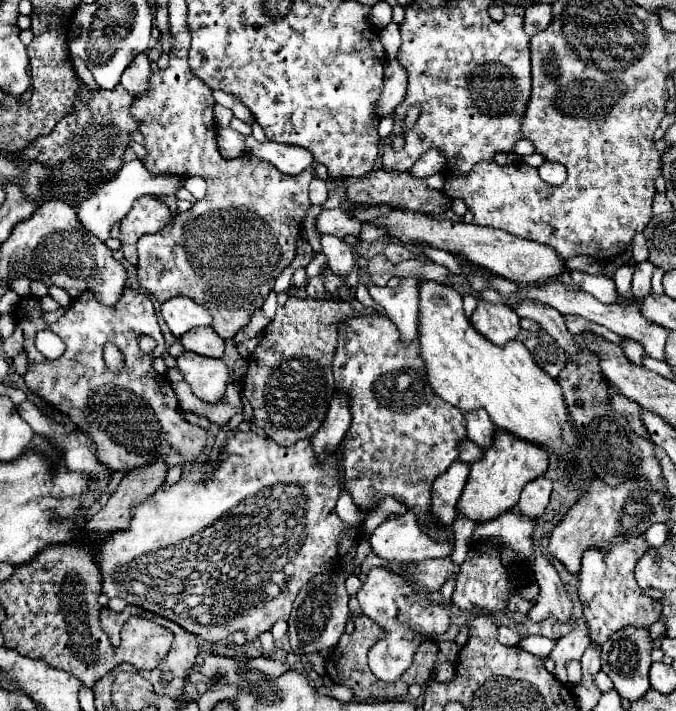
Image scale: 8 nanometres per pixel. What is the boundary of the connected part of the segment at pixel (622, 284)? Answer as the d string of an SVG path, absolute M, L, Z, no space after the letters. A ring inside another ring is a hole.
M622 265L616 273L614 273L614 283L618 287L618 291L624 295L632 295L630 291L630 283L632 283L632 273L634 273L634 265Z

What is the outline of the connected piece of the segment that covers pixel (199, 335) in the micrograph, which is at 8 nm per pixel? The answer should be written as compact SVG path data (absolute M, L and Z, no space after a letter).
M194 327L180 339L180 343L184 345L186 351L192 351L204 357L220 359L224 355L224 341L220 335L216 335L212 327Z

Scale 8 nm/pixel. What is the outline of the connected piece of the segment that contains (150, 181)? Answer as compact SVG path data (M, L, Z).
M138 159L126 163L112 181L104 183L96 195L82 201L78 209L78 219L84 229L88 229L92 235L96 235L100 241L106 241L110 237L110 229L116 221L120 221L132 207L132 201L136 201L142 195L172 195L182 185L182 179L176 175L152 175Z

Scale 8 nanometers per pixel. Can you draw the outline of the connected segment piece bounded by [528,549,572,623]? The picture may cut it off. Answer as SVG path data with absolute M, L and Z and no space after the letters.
M536 549L536 561L534 561L534 575L540 585L540 595L538 603L530 611L530 619L540 623L548 617L560 621L560 623L570 623L572 621L572 601L554 569L554 565L544 559L544 555Z

